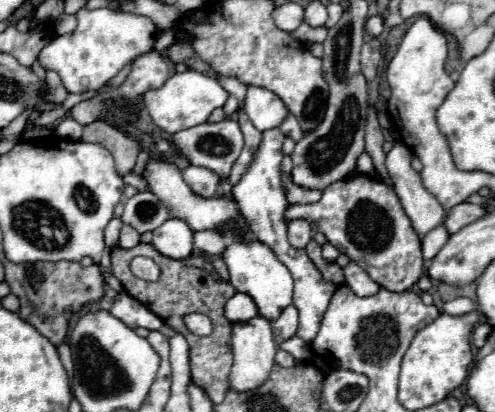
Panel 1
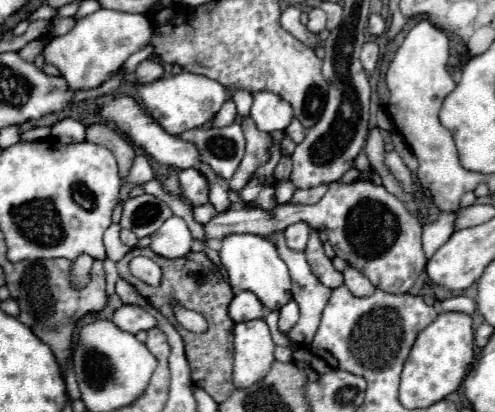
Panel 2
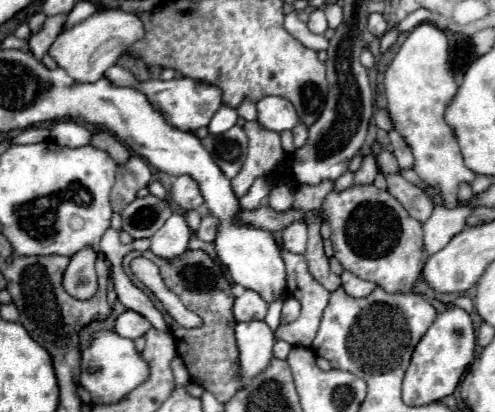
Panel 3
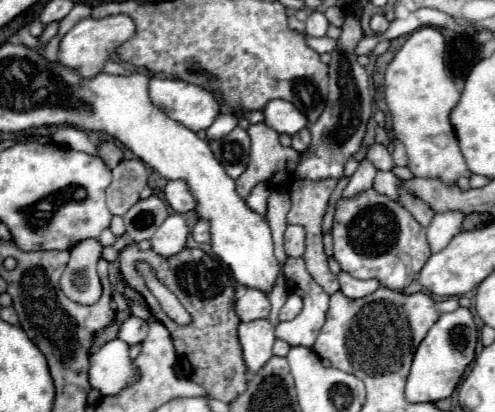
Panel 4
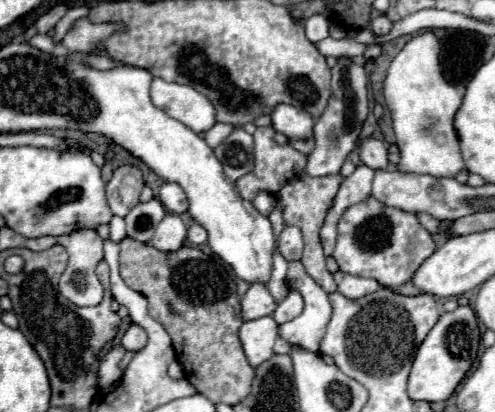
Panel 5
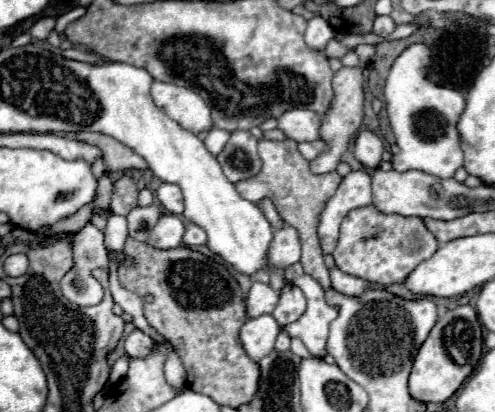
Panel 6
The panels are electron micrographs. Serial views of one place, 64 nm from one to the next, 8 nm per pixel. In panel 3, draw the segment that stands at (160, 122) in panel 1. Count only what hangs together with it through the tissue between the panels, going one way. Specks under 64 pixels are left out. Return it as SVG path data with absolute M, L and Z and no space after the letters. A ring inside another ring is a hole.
M118 64L110 67L105 76L114 85L140 90L148 98L148 102L166 118L166 122L182 132L196 132L198 128L208 126L212 116L222 106L222 90L208 82L200 82L200 80L192 80L192 78L138 81L130 71Z

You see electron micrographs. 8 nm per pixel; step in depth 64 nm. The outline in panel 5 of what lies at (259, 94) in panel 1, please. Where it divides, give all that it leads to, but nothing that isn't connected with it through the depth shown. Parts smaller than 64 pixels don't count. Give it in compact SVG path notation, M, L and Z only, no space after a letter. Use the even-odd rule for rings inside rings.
M278 104L278 106L274 106L270 118L272 118L272 128L276 132L286 134L290 140L300 140L300 138L312 136L314 120L302 108L294 108L290 104Z

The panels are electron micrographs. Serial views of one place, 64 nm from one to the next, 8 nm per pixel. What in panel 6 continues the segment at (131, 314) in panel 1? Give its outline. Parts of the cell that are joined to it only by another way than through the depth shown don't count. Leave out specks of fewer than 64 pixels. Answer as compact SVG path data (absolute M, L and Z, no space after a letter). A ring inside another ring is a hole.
M134 330L132 334L126 336L124 348L126 348L126 354L128 354L130 358L148 356L148 352L152 350L152 340L150 340L142 330Z

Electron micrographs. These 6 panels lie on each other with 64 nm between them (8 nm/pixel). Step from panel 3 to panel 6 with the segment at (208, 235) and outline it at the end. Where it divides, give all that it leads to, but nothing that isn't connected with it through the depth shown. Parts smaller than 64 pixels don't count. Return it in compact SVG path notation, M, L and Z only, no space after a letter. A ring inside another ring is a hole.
M186 224L184 244L186 244L186 246L200 246L200 244L206 244L206 232L204 232L200 226L196 226L196 224Z

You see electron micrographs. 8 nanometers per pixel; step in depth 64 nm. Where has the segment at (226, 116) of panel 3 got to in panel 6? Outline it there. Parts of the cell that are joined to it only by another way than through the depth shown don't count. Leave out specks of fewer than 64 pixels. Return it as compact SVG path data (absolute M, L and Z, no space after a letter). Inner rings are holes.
M212 128L210 132L208 132L208 136L206 136L206 140L204 140L204 144L206 144L206 148L216 156L222 148L224 148L224 144L228 142L228 136L230 136L230 132L228 130L220 130L220 128Z

